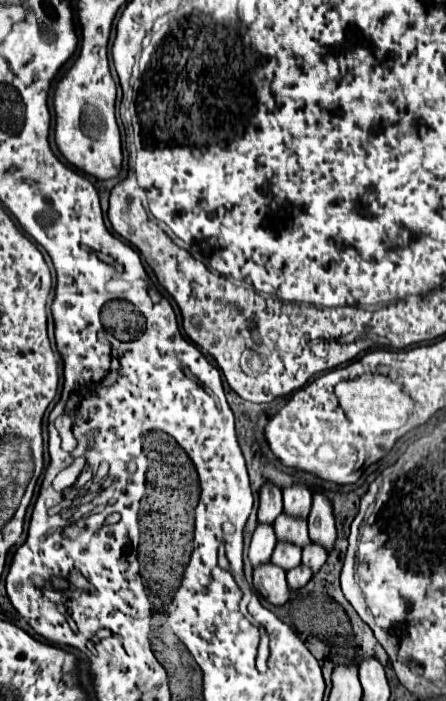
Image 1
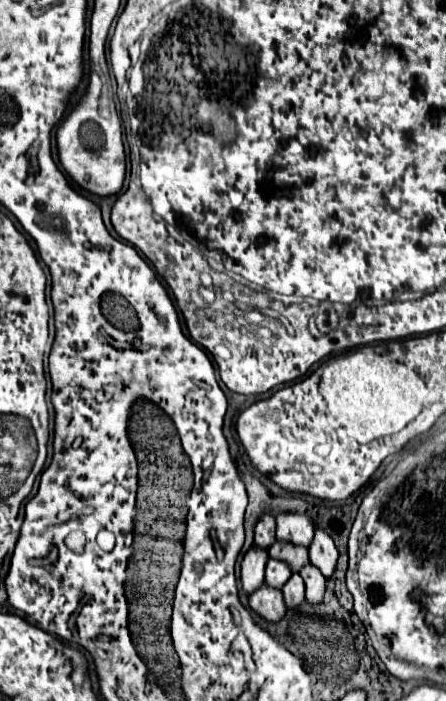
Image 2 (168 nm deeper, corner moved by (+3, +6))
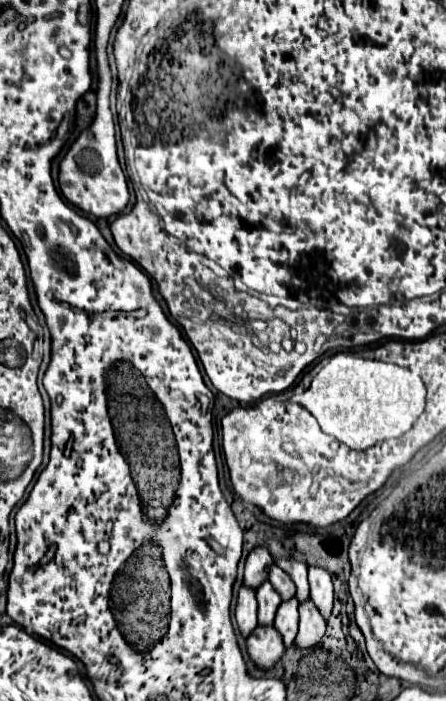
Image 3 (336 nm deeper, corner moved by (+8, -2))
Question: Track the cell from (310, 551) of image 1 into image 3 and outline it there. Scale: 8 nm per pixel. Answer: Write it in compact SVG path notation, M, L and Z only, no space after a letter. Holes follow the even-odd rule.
M308 600L304 606L300 606L300 630L294 644L300 650L314 648L316 644L320 644L324 632L326 632L326 622L324 618L320 618L320 612L314 606L314 602Z

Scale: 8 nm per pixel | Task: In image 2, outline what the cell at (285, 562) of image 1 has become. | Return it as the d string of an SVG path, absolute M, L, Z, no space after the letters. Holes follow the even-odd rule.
M269 558L267 568L265 568L265 582L269 586L281 588L291 576L291 566L287 566L287 562L279 562L275 558Z

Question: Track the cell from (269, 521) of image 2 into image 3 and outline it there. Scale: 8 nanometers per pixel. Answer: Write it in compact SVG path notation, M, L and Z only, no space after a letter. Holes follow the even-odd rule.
M254 548L246 560L246 570L244 570L244 586L250 586L252 590L258 590L262 582L268 580L270 566L274 564L270 552L266 548Z

